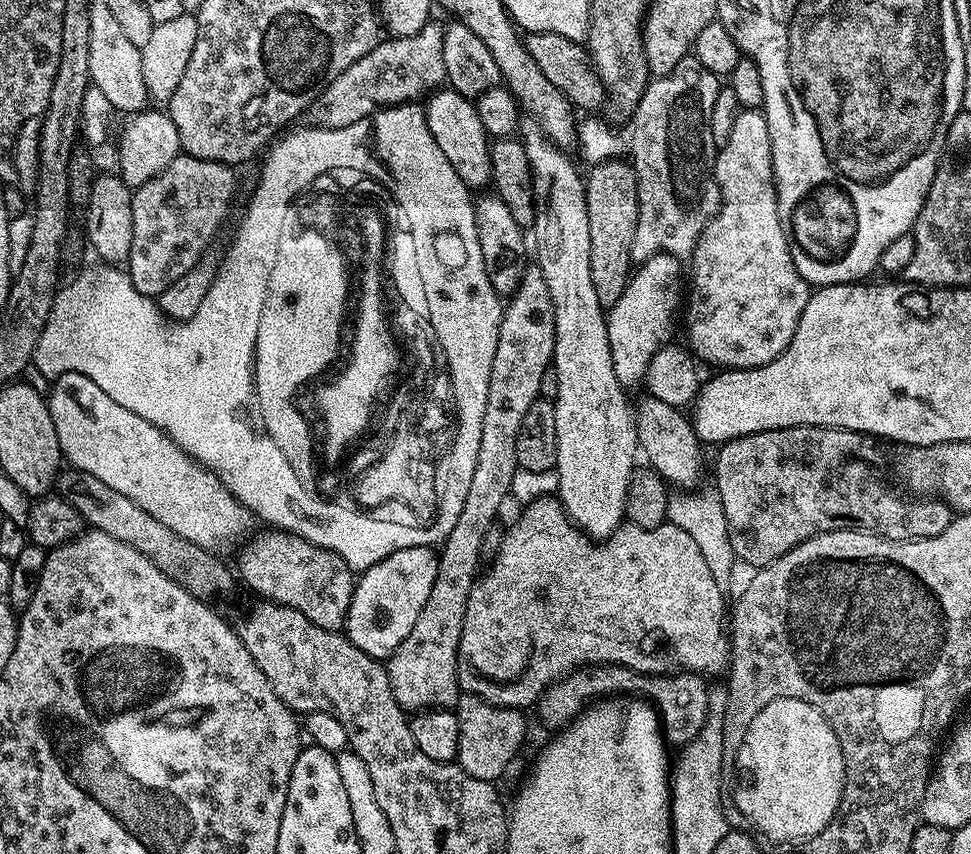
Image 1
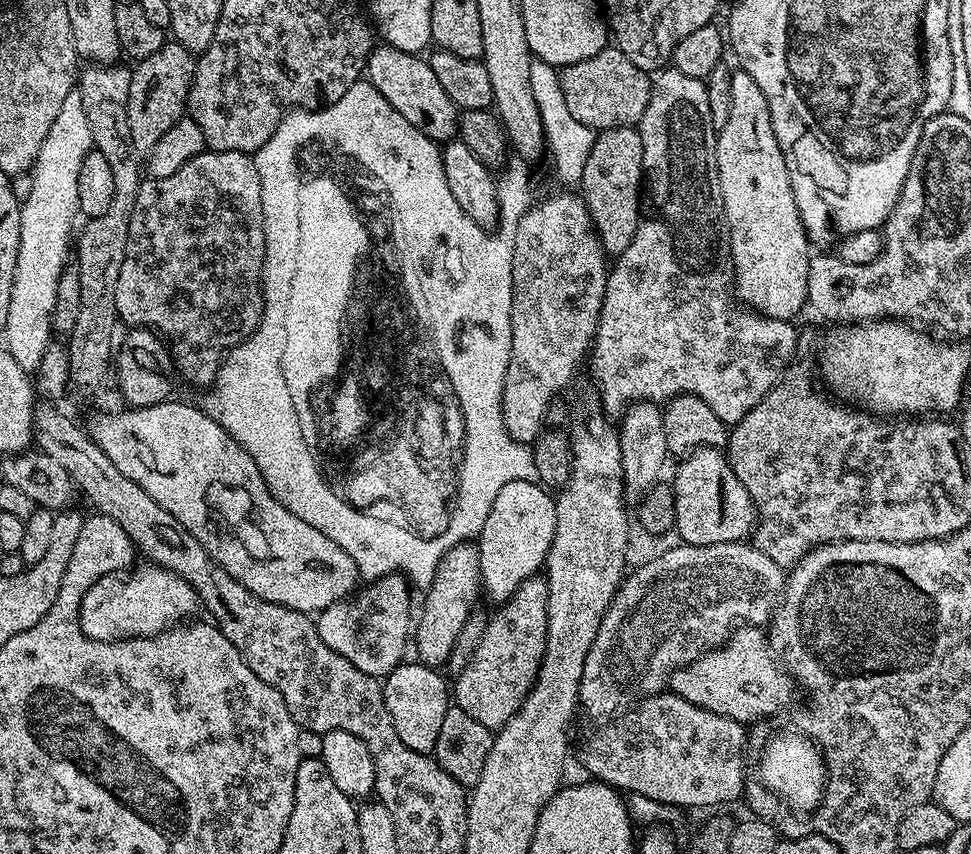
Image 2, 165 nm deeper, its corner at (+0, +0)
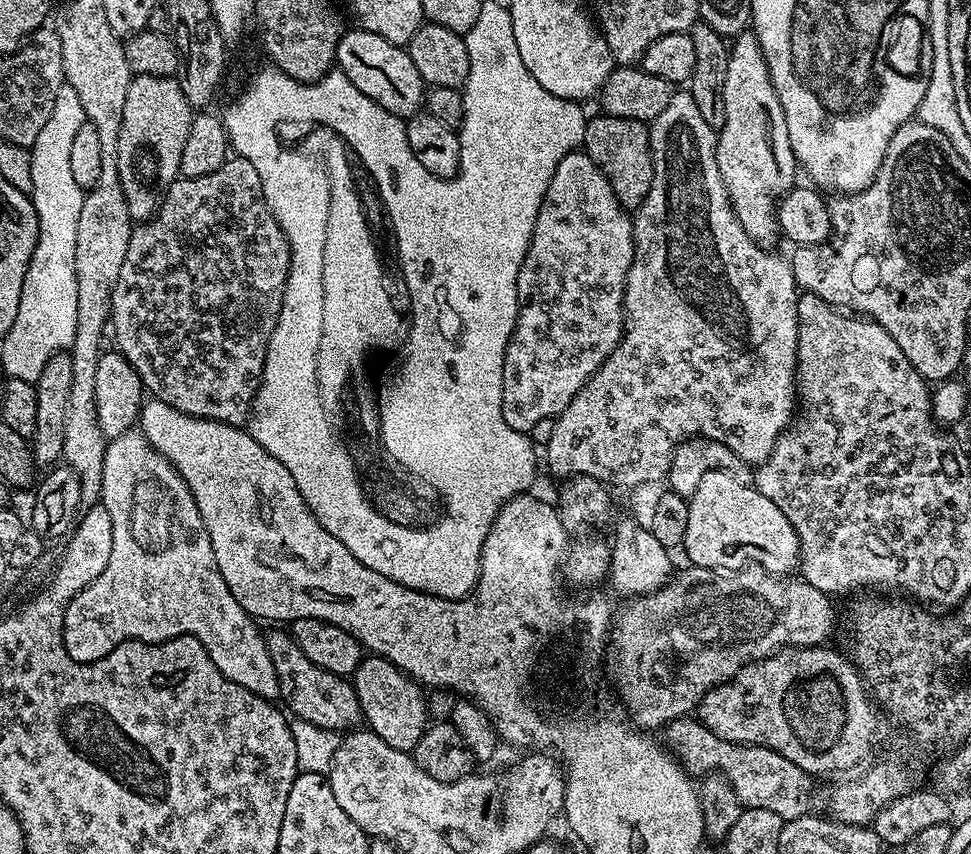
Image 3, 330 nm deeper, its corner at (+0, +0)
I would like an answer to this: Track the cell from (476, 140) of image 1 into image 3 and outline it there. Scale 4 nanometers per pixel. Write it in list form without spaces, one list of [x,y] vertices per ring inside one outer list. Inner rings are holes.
[[[356,26],[354,30],[345,31],[338,42],[335,67],[366,94],[378,106],[390,110],[398,118],[411,118],[421,111],[426,100],[426,85],[418,74],[414,62],[410,62],[410,54],[401,45],[386,42],[378,34],[368,32]]]

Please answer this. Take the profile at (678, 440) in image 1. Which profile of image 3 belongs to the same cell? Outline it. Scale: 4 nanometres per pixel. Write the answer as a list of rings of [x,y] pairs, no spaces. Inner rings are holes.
[[[710,470],[710,474],[702,476],[698,482],[698,490],[688,500],[690,519],[686,526],[686,538],[682,552],[688,555],[687,563],[698,568],[714,568],[717,570],[739,570],[745,566],[759,566],[765,572],[773,574],[792,574],[800,566],[800,543],[798,534],[794,534],[794,526],[786,522],[786,514],[766,498],[752,484],[744,484],[734,474],[726,474],[722,470]]]

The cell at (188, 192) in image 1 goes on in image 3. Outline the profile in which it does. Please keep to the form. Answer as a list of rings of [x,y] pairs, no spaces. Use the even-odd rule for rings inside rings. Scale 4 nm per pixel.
[[[229,158],[222,166],[218,166],[218,170],[214,170],[214,174],[177,178],[165,194],[155,216],[133,227],[130,246],[126,246],[126,258],[122,261],[122,270],[118,274],[112,291],[110,328],[111,331],[116,331],[117,345],[115,344],[115,347],[120,355],[127,358],[130,366],[136,368],[140,381],[155,399],[166,402],[182,414],[197,416],[199,420],[217,420],[223,424],[243,425],[249,419],[256,391],[260,388],[268,340],[272,337],[272,331],[278,322],[278,314],[282,310],[282,298],[291,257],[292,251],[286,234],[278,226],[270,206],[266,206],[258,170],[254,170],[250,162],[239,158]]]

